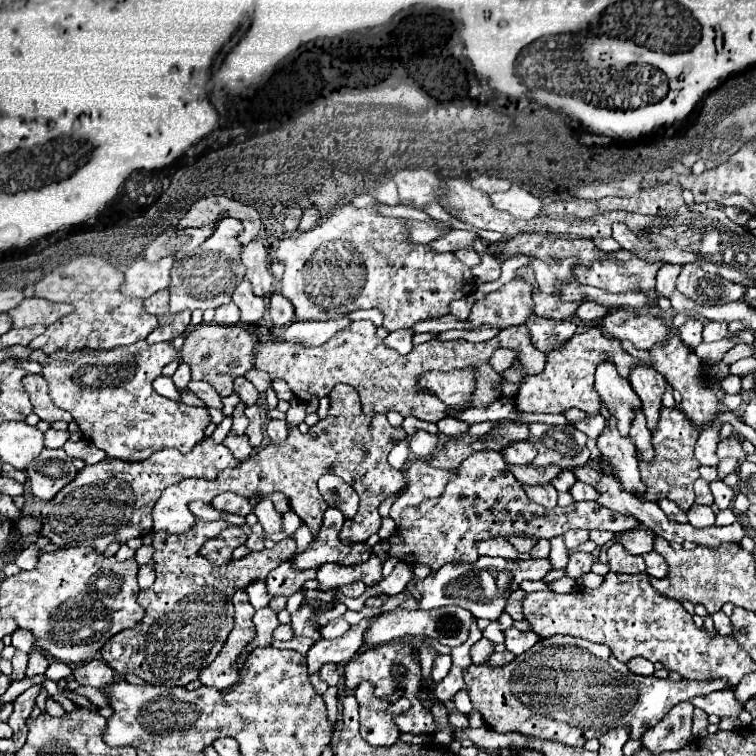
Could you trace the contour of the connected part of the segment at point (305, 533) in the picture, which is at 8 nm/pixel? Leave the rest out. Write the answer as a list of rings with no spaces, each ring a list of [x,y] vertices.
[[[305,523],[300,525],[299,529],[293,534],[293,537],[297,544],[295,554],[303,552],[313,540],[313,535]]]

